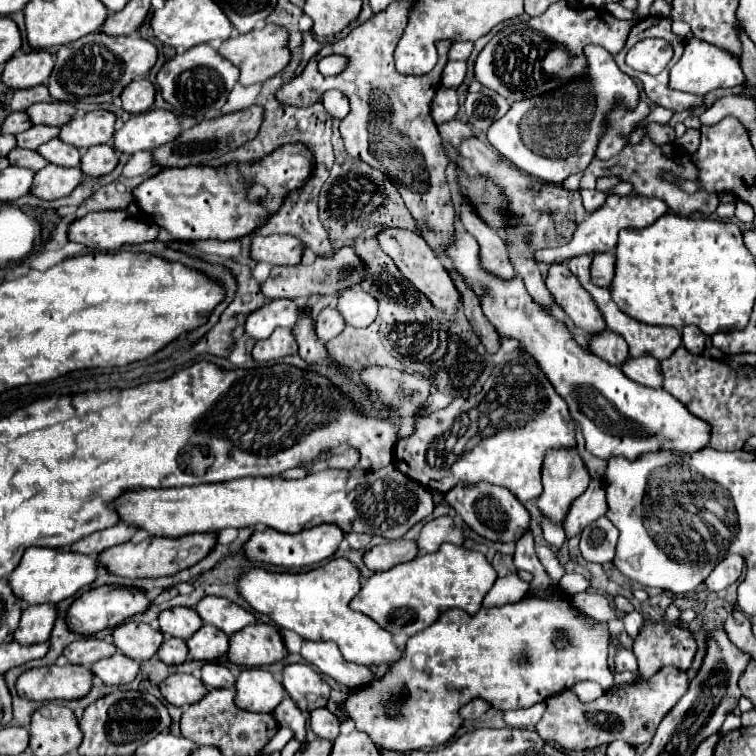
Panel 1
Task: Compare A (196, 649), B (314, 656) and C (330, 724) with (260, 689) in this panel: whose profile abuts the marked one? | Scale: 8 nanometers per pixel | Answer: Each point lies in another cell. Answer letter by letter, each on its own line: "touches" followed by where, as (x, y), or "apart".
A: apart
B: apart
C: apart

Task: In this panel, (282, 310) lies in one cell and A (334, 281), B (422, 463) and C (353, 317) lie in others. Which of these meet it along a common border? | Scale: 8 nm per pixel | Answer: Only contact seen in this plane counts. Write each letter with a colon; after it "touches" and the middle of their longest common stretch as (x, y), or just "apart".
A: touches (286, 299)
B: apart
C: apart

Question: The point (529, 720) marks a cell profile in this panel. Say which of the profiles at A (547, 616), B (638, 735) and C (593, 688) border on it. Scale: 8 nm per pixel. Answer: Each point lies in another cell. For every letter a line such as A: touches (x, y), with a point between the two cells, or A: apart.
A: touches (522, 708)
B: touches (542, 715)
C: apart

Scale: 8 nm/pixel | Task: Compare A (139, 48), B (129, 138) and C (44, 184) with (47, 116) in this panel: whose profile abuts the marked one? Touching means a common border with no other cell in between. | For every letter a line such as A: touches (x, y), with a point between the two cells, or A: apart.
A: touches (63, 101)
B: apart
C: apart

